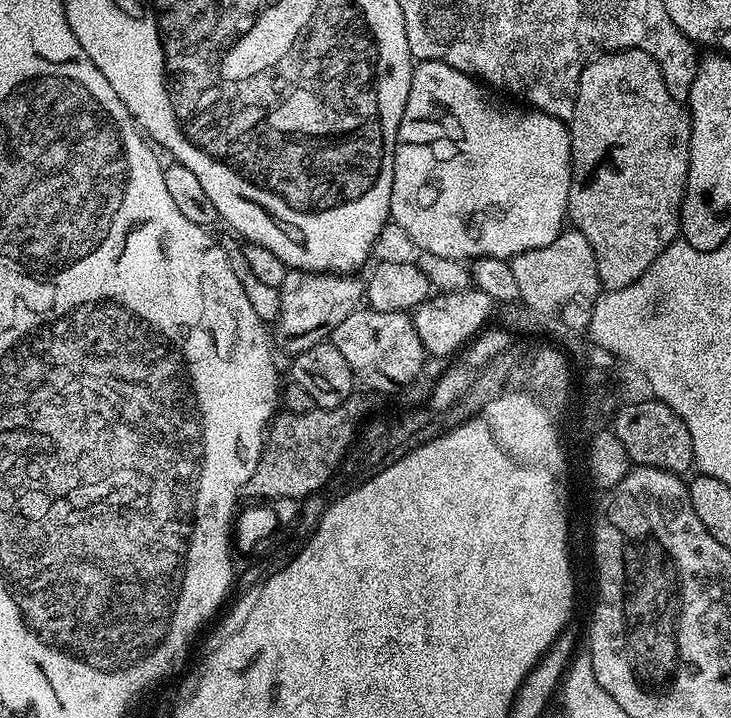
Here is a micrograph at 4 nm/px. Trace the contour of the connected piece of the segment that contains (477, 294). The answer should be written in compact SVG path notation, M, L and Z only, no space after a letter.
M469 286L463 288L461 292L437 291L414 309L411 318L414 330L417 331L428 356L442 355L452 358L480 335L482 329L489 323L487 320L492 316L492 308L494 309L494 302L490 294L482 294L482 290Z

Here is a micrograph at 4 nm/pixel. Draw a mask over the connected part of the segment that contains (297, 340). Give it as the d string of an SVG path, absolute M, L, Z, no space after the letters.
M301 268L288 271L279 289L280 313L274 322L275 347L294 357L302 350L310 350L310 346L325 343L334 326L350 318L350 314L361 307L366 296L366 284L358 277L334 272L303 272Z

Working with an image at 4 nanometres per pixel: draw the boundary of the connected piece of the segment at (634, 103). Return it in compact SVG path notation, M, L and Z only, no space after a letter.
M622 48L618 52L605 52L597 54L588 61L582 70L578 82L578 94L574 114L570 121L572 134L572 181L568 195L568 215L571 227L581 232L590 242L590 250L594 250L596 269L601 285L605 289L615 290L630 286L650 267L654 261L661 259L664 253L673 247L672 239L680 236L680 207L684 201L684 187L688 177L688 163L690 162L690 130L692 120L688 116L688 109L683 103L670 98L670 90L666 90L666 82L662 78L662 70L650 54L637 48Z

